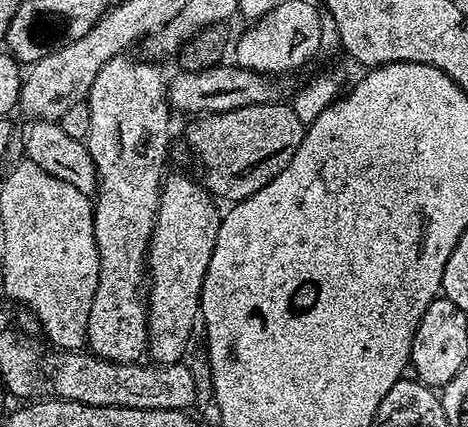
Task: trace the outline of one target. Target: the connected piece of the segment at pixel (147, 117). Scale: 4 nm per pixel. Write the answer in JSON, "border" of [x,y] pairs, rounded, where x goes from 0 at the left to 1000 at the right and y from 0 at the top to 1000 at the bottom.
{"border":[[[282,131],[237,136],[218,159],[218,169],[209,169],[209,178],[197,199],[197,213],[184,232],[184,251],[188,248],[188,323],[184,321],[184,340],[188,344],[188,363],[205,377],[212,417],[209,445],[212,454],[216,452],[214,466],[205,464],[201,473],[203,511],[199,515],[207,583],[214,590],[214,653],[209,656],[207,689],[201,693],[199,719],[192,721],[184,810],[205,836],[224,838],[237,848],[299,848],[310,836],[316,815],[316,747],[308,719],[312,698],[303,681],[312,670],[316,574],[333,534],[335,501],[342,494],[342,440],[355,415],[350,377],[359,370],[359,267],[363,269],[363,241],[355,218],[355,180],[350,183],[348,169],[338,157],[323,155],[323,150],[333,152],[323,143],[288,145],[286,138],[274,133]]]}

